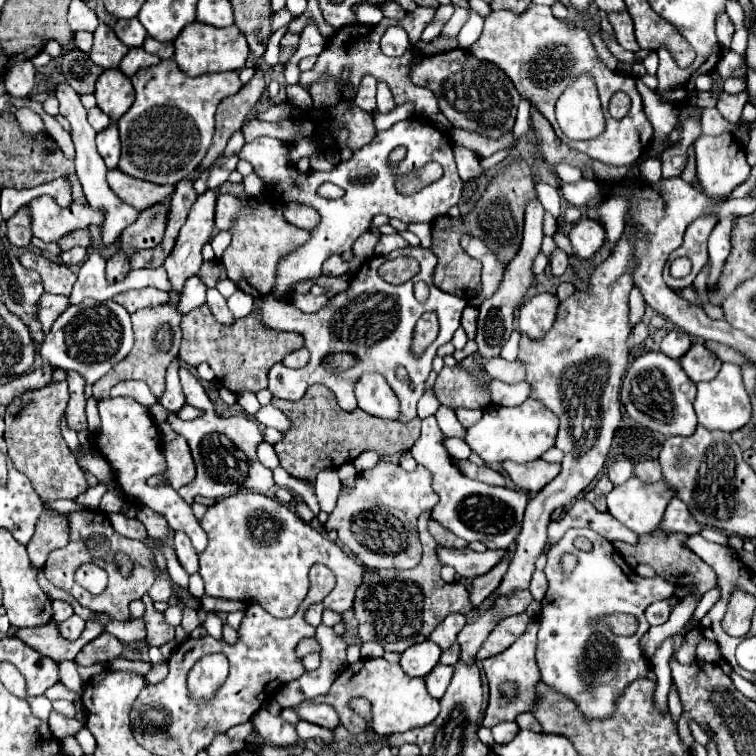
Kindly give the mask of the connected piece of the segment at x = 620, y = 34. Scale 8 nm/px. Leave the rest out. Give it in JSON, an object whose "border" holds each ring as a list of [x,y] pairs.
{"border":[[[627,12],[609,14],[609,22],[611,22],[613,28],[615,28],[617,42],[619,42],[625,50],[637,52],[637,50],[639,50],[639,44],[637,44],[637,40],[635,40],[635,28],[633,28],[631,16],[629,16]]]}

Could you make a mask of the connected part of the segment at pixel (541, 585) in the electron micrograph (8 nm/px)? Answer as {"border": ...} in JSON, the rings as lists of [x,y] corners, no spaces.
{"border":[[[540,572],[534,573],[529,586],[529,590],[535,600],[541,600],[543,594],[545,594],[545,590],[547,590],[546,576],[541,574]]]}

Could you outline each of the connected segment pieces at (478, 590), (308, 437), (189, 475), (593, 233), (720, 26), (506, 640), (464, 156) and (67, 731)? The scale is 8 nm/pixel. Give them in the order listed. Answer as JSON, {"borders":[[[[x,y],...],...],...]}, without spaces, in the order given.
{"borders":[[[[509,554],[495,566],[491,568],[491,572],[483,574],[483,576],[477,576],[473,580],[473,588],[471,588],[471,600],[473,600],[473,606],[479,606],[501,582],[501,578],[505,576],[507,572],[507,564],[509,564]]],[[[313,384],[311,388],[307,388],[305,396],[297,402],[273,398],[271,404],[281,412],[285,412],[293,422],[291,430],[283,434],[283,440],[275,444],[275,452],[281,460],[281,466],[291,476],[307,478],[307,480],[315,480],[319,470],[337,468],[343,462],[357,458],[365,450],[373,450],[379,456],[393,456],[407,452],[419,440],[419,432],[421,432],[419,428],[421,418],[409,420],[407,424],[399,424],[397,420],[383,420],[371,416],[361,408],[353,412],[345,412],[339,408],[335,394],[321,384]]],[[[183,436],[175,438],[173,442],[165,444],[165,460],[167,460],[167,472],[163,476],[153,476],[147,482],[151,486],[169,484],[171,488],[179,490],[181,486],[189,484],[195,478],[195,464],[189,452],[189,446]]],[[[581,218],[573,230],[569,232],[569,240],[573,244],[575,256],[579,260],[591,258],[605,242],[605,228],[591,218]]],[[[721,14],[717,18],[717,38],[719,38],[721,50],[727,52],[729,46],[731,46],[731,38],[733,38],[733,24],[731,24],[731,20],[729,20],[727,14]]],[[[525,612],[503,618],[497,624],[497,628],[487,636],[487,640],[483,642],[483,646],[479,648],[477,660],[485,660],[485,658],[497,656],[499,652],[507,650],[525,632],[525,628],[527,628],[529,622],[531,622],[531,618]]],[[[455,146],[453,154],[455,154],[455,162],[457,162],[457,172],[463,180],[485,176],[487,170],[481,168],[481,162],[475,158],[475,154],[471,150],[467,150],[463,146]]],[[[51,712],[51,716],[49,716],[49,728],[51,728],[51,732],[53,732],[53,736],[57,740],[63,740],[65,736],[77,734],[83,728],[83,724],[77,718],[65,718],[63,714]]]]}

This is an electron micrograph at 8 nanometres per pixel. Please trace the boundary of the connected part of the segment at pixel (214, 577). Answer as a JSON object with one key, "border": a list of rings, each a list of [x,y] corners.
{"border":[[[247,490],[225,496],[209,506],[201,520],[201,528],[209,536],[209,546],[199,556],[199,574],[205,580],[205,594],[259,604],[275,618],[289,618],[297,612],[307,594],[309,568],[319,562],[331,568],[337,578],[337,584],[323,600],[323,606],[339,616],[351,608],[365,566],[349,558],[335,542],[329,542],[321,532],[275,498]]]}

